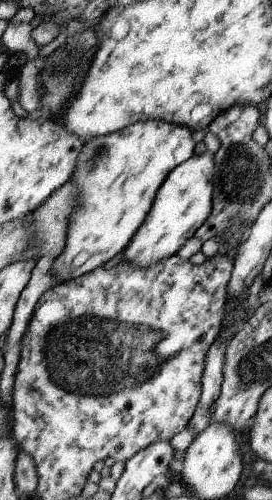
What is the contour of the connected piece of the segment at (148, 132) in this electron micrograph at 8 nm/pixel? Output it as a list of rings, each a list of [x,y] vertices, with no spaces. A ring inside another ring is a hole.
[[[140,121],[83,143],[69,180],[76,185],[78,207],[70,215],[64,251],[50,268],[58,285],[97,270],[127,248],[148,218],[168,174],[195,154],[192,134],[182,125]]]

